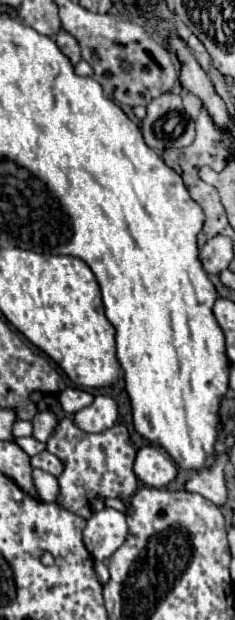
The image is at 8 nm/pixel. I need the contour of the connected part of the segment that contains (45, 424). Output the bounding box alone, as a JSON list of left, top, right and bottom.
[33,411,57,443]

